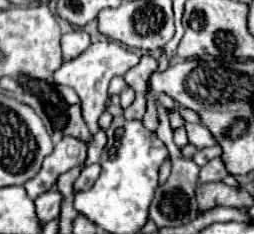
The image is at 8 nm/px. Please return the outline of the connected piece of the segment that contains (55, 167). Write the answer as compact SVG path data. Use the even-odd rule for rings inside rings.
M65 138L59 144L55 144L55 150L51 156L47 156L47 160L43 162L43 168L39 170L37 176L33 176L31 180L27 180L23 186L27 190L27 196L31 200L35 200L37 196L45 194L51 190L53 182L67 172L69 168L77 166L81 160L85 160L87 154L87 146L81 140L75 138Z

